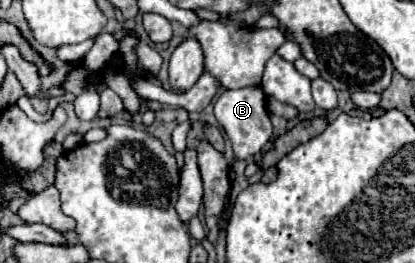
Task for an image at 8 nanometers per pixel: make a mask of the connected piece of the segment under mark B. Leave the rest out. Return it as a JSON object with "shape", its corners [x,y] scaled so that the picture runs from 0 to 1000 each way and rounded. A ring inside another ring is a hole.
{"shape":[[[593,335],[593,342],[540,342],[516,395],[516,441],[540,479],[545,517],[559,540],[564,586],[578,608],[612,601],[631,578],[631,563],[655,525],[655,464],[636,395],[636,350],[627,335]]]}

